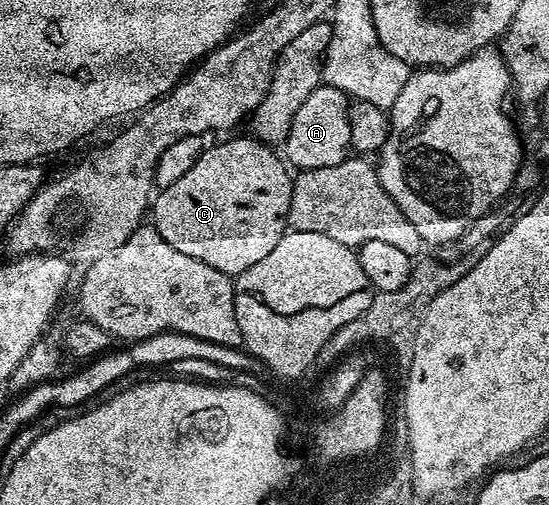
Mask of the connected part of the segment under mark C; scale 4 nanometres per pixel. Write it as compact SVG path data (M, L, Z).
M252 135L233 137L210 149L209 146L202 148L191 171L156 194L151 205L153 228L167 239L167 243L171 243L171 247L175 247L175 251L183 251L183 255L191 255L191 259L199 259L207 263L207 267L215 267L215 271L230 275L247 271L247 267L266 257L287 232L293 177L286 162L273 153L276 153L274 146L264 145Z

